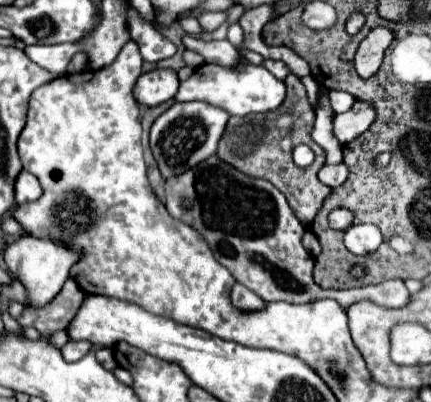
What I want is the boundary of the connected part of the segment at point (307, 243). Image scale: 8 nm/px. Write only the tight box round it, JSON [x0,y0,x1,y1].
[302,229,320,257]

